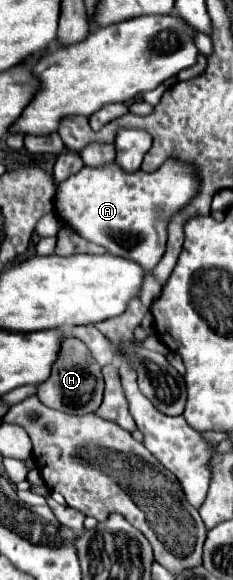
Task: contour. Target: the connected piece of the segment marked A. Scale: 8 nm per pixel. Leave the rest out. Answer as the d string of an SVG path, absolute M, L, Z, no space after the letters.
M165 161L153 173L145 171L125 173L117 163L109 163L107 167L95 167L95 169L83 167L79 173L63 181L55 193L55 209L65 225L69 223L85 239L103 245L111 255L131 259L139 263L143 269L153 269L165 253L165 241L167 241L165 225L169 215L179 211L183 205L187 205L195 193L197 193L195 169L187 163Z

